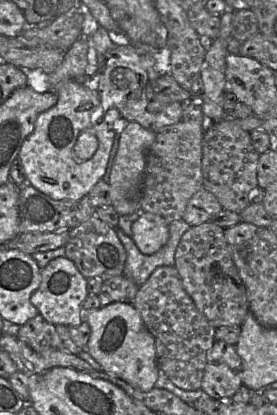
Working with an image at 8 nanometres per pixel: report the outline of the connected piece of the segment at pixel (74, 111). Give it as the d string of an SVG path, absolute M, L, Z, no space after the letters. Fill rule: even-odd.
M81 35L50 75L51 89L57 94L57 102L39 114L34 130L23 142L17 158L28 184L56 201L80 200L103 180L116 135L114 123L122 118L117 108L104 109L98 90L85 85L84 79L90 79L85 77L88 51L88 37ZM83 132L94 134L98 140L97 151L88 160L79 160L74 151L75 143Z

